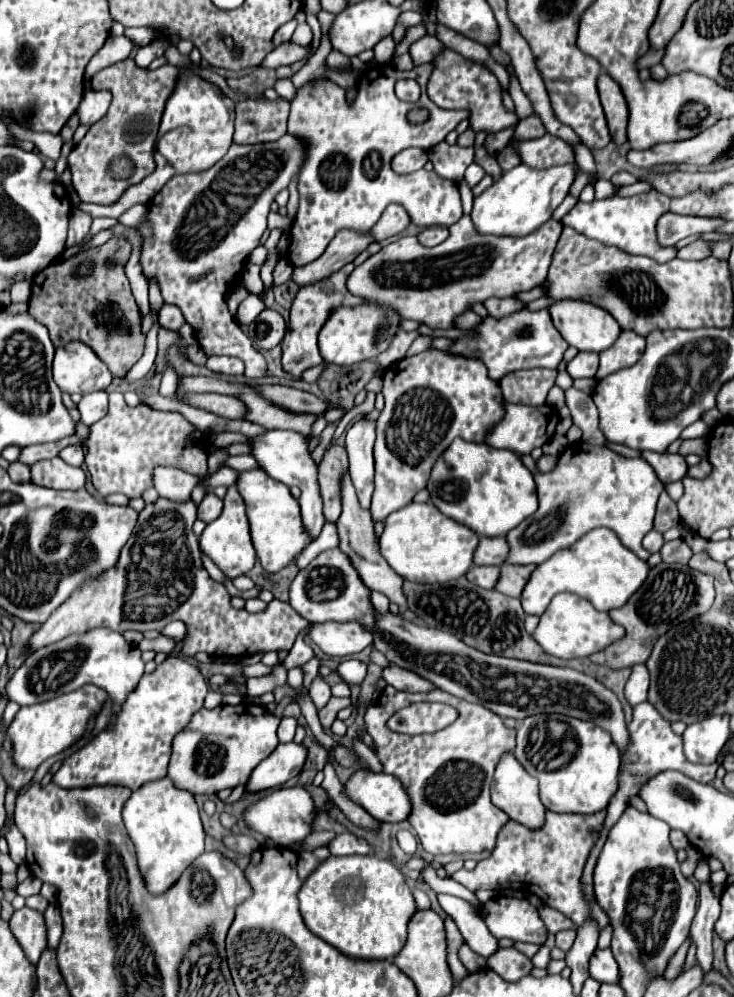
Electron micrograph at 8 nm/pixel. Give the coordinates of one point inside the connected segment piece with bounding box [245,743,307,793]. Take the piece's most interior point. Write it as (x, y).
(287, 760)

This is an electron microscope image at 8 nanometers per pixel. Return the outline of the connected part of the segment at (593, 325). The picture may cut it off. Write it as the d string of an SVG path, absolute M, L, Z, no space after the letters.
M565 299L565 301L553 303L549 307L549 313L551 313L553 325L561 333L561 337L569 345L577 347L579 351L595 351L595 353L599 353L599 351L611 347L615 343L615 339L619 337L619 333L621 333L621 327L619 327L619 323L615 323L611 313L603 311L601 307L595 307L593 303L583 303L579 299Z

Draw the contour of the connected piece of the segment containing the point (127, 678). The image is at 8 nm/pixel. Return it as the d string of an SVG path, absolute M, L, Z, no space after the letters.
M97 627L95 631L85 631L83 635L69 635L59 643L51 643L47 647L37 649L27 657L27 663L19 667L19 671L7 683L7 693L11 701L19 705L35 705L49 699L55 699L63 693L75 691L85 683L97 685L107 691L113 701L113 711L109 725L115 721L123 699L131 691L135 691L139 679L145 673L145 663L141 659L141 649L129 645L121 633L111 631L107 627Z

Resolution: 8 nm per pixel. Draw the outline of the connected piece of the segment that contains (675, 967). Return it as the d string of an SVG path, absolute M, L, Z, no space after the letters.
M689 939L679 947L679 951L675 953L675 959L671 959L669 961L669 967L667 967L667 971L665 971L665 977L667 979L677 979L679 975L681 975L681 971L683 971L683 965L685 965L685 955L687 955L687 947L689 947Z

